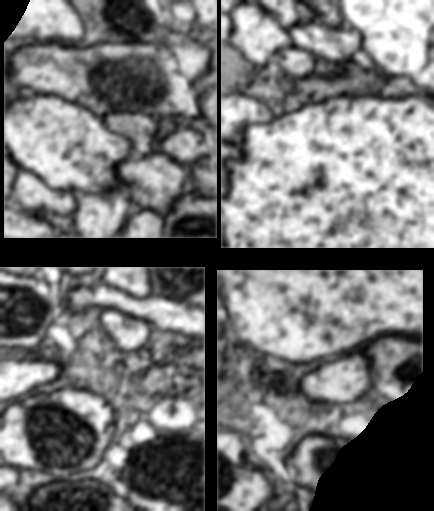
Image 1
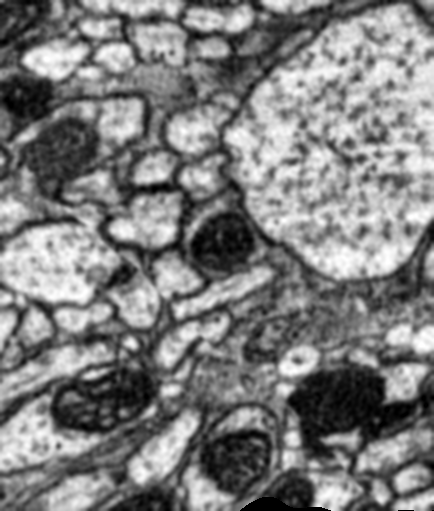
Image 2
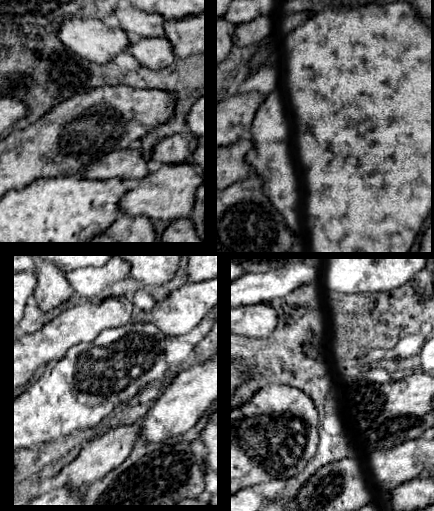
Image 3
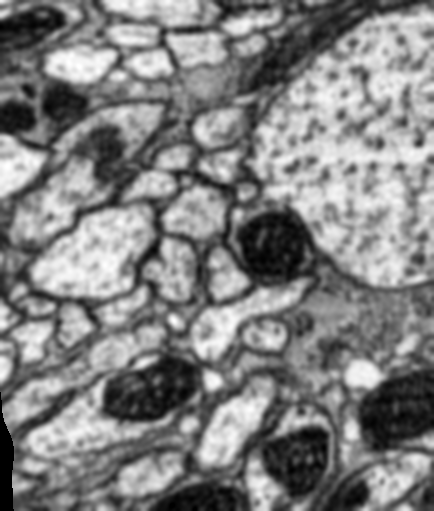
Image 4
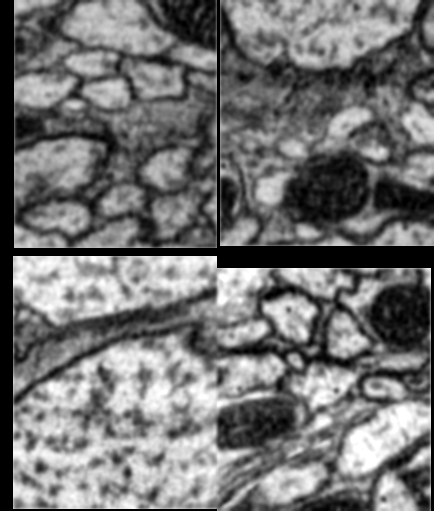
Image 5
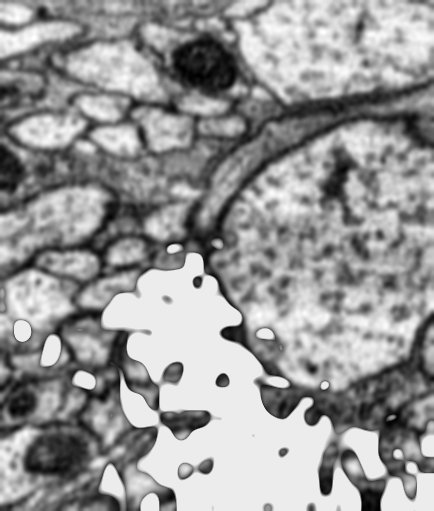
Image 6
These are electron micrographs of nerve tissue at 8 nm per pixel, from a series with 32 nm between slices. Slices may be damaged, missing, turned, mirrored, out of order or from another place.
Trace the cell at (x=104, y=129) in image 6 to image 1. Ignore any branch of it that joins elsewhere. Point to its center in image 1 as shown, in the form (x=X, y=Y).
(x=211, y=13)

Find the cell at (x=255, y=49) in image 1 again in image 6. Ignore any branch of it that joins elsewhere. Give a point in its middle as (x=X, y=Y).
(x=163, y=132)

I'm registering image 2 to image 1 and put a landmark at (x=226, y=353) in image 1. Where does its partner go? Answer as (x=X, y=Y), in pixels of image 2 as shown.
(x=306, y=281)

